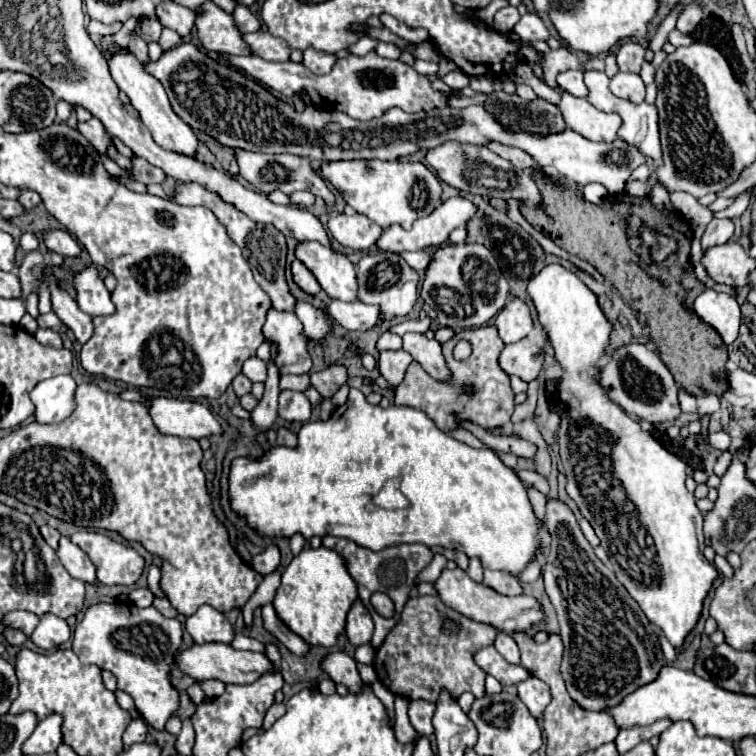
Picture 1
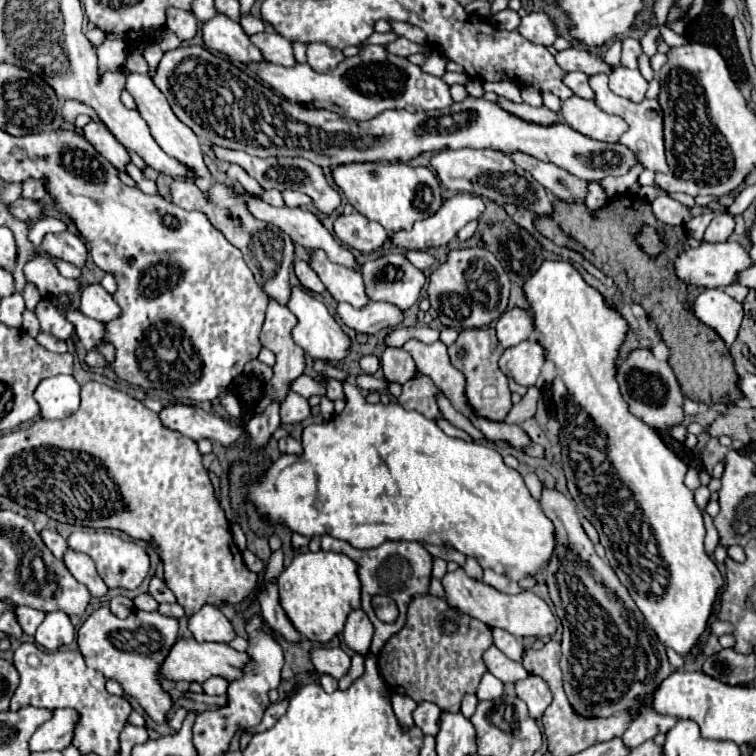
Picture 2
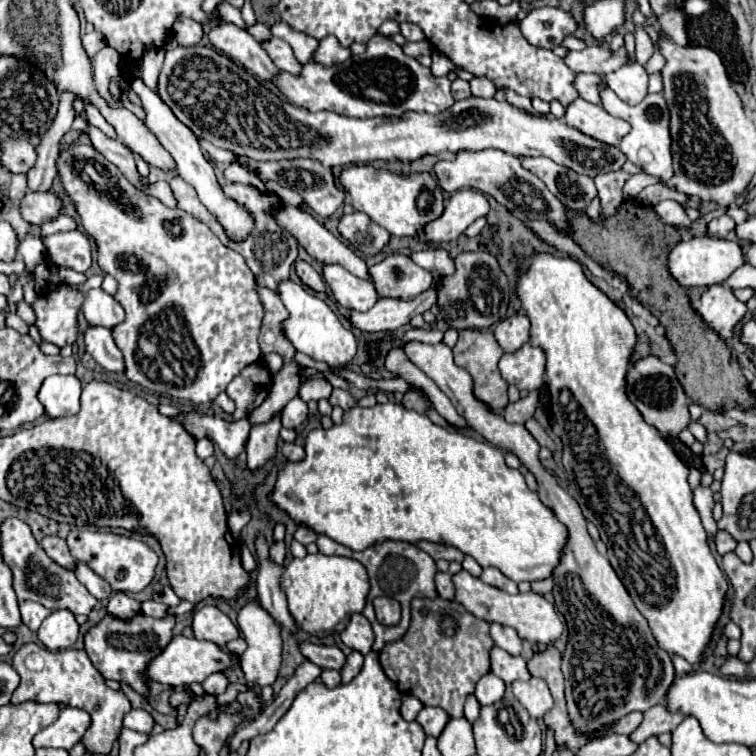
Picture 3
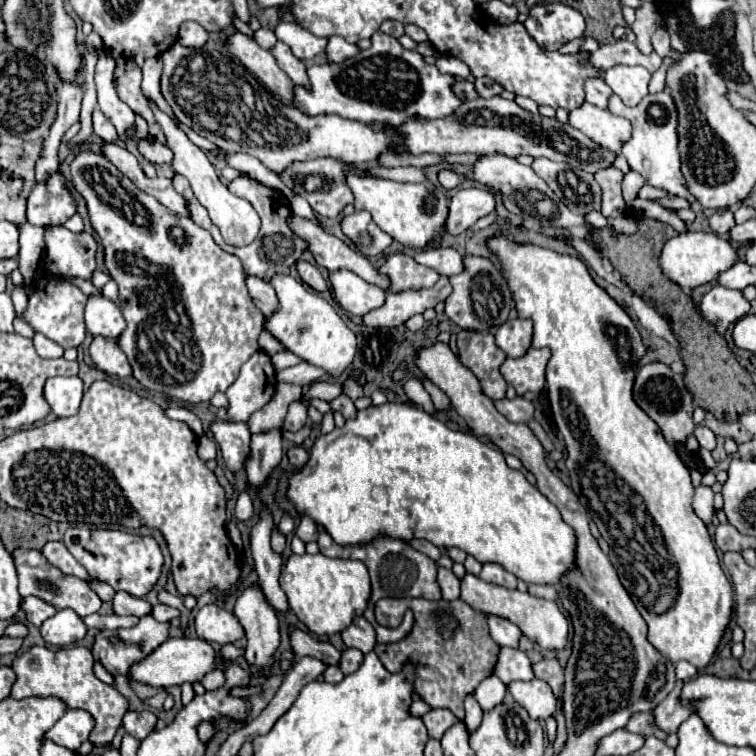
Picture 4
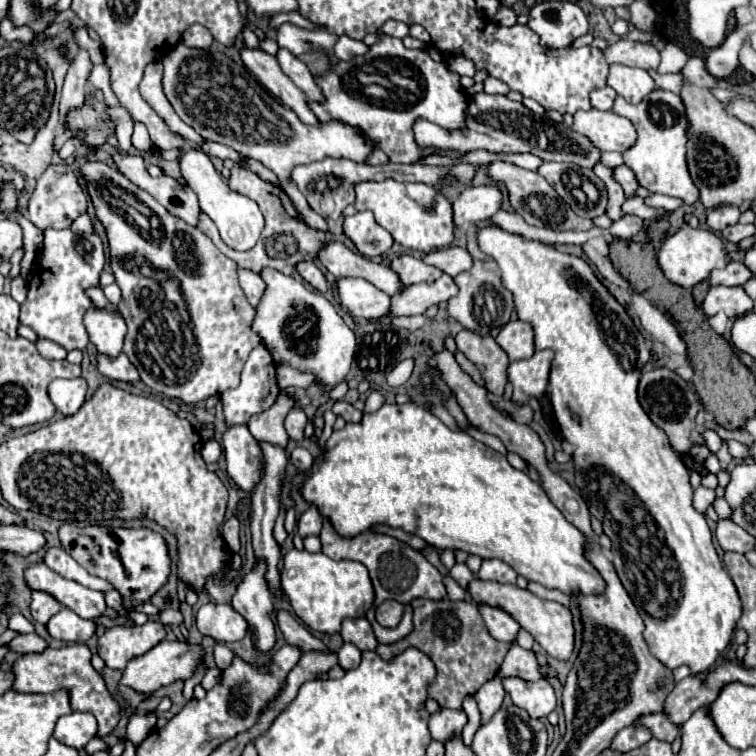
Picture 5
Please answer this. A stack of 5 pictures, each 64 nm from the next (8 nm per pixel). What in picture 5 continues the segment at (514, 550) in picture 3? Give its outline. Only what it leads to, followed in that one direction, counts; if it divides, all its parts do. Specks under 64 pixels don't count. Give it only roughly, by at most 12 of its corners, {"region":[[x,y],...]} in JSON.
{"region":[[412,402],[332,432],[300,496],[604,590],[584,536],[506,456]]}

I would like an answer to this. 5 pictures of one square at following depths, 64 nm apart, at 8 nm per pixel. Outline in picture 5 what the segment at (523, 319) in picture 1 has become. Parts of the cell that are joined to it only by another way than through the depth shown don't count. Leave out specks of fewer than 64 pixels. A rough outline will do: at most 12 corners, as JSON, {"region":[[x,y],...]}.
{"region":[[508,322],[496,336],[510,360],[534,354],[532,326]]}

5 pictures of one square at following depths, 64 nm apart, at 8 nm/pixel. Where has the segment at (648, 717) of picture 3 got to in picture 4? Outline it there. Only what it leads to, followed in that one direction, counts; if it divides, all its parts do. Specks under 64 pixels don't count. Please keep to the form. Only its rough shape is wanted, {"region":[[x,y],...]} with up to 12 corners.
{"region":[[682,682],[652,710],[654,724],[676,732],[692,714],[678,704]]}

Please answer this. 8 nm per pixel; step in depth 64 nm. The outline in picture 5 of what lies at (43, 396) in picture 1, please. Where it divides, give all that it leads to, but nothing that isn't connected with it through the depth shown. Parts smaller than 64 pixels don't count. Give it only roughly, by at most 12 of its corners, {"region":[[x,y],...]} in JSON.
{"region":[[56,378],[48,396],[56,412],[72,416],[84,404],[84,378]]}

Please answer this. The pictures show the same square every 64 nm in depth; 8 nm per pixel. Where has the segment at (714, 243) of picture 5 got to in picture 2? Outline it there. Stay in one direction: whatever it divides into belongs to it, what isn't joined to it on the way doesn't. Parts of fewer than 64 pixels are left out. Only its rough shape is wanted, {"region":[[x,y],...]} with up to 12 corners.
{"region":[[702,242],[676,274],[704,288],[736,284],[752,260],[738,242]]}

